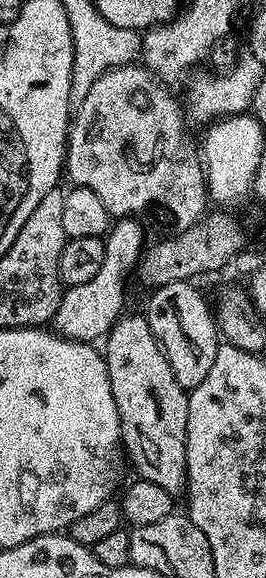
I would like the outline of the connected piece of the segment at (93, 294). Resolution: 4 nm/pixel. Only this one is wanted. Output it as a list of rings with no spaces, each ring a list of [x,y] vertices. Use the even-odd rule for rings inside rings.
[[[120,219],[109,228],[104,242],[104,258],[102,267],[90,283],[69,285],[64,290],[64,298],[54,318],[55,332],[61,337],[69,337],[72,341],[99,342],[112,330],[117,319],[125,312],[124,280],[133,276],[140,263],[140,254],[146,248],[144,229],[136,219]]]

